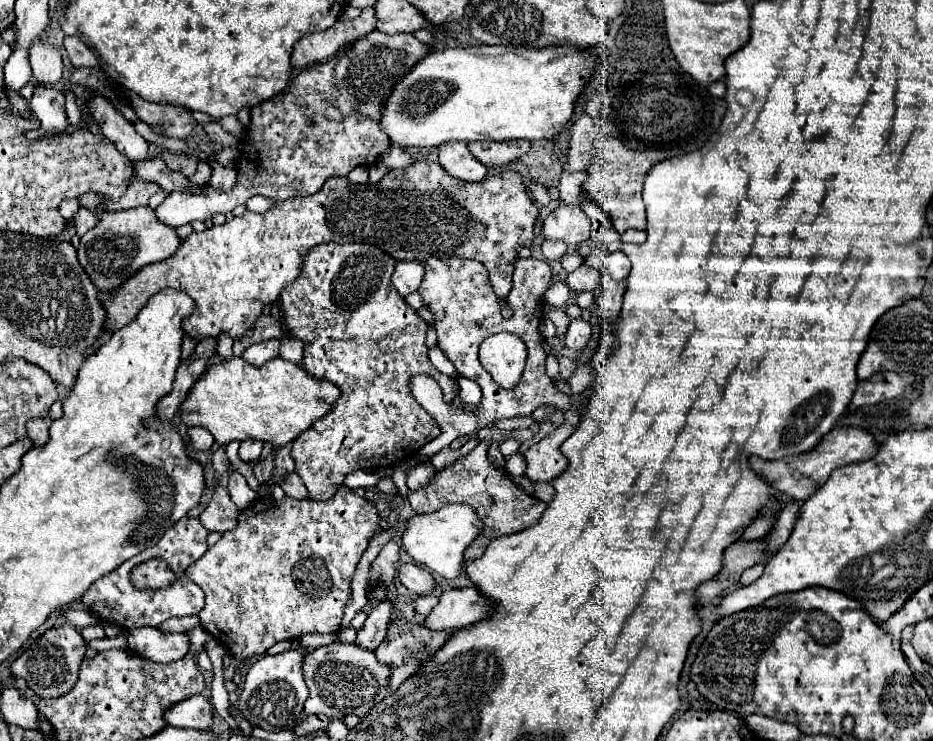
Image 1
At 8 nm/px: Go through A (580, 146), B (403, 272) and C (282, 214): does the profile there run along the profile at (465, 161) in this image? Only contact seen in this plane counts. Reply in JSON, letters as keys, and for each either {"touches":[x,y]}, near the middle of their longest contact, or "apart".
{"A":"apart","B":"apart","C":{"touches":[457,177]}}

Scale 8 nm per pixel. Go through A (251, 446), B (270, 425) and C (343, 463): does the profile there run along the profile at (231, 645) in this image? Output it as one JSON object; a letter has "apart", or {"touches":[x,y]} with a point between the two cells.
{"A":"apart","B":"apart","C":{"touches":[326,499]}}

